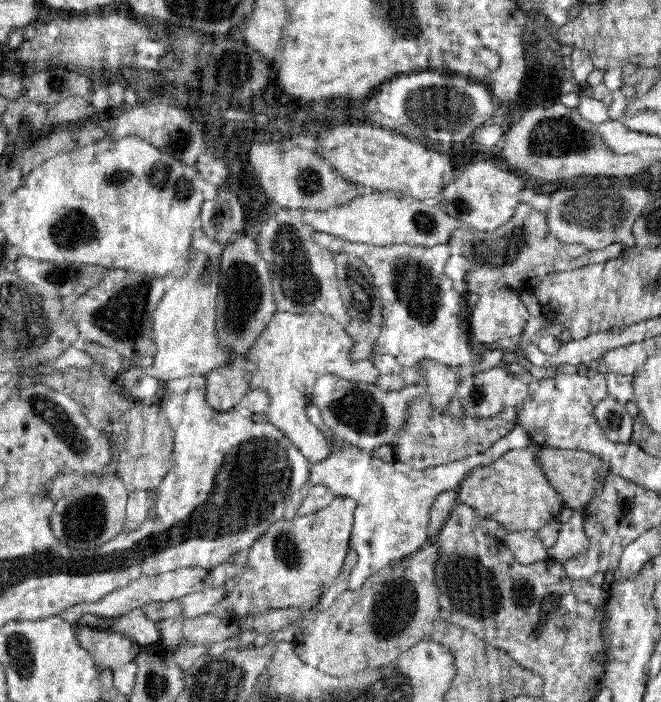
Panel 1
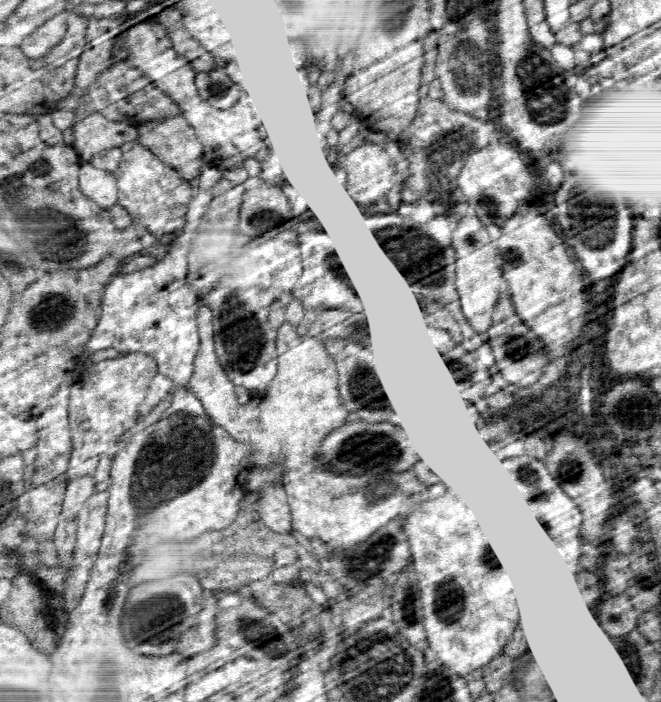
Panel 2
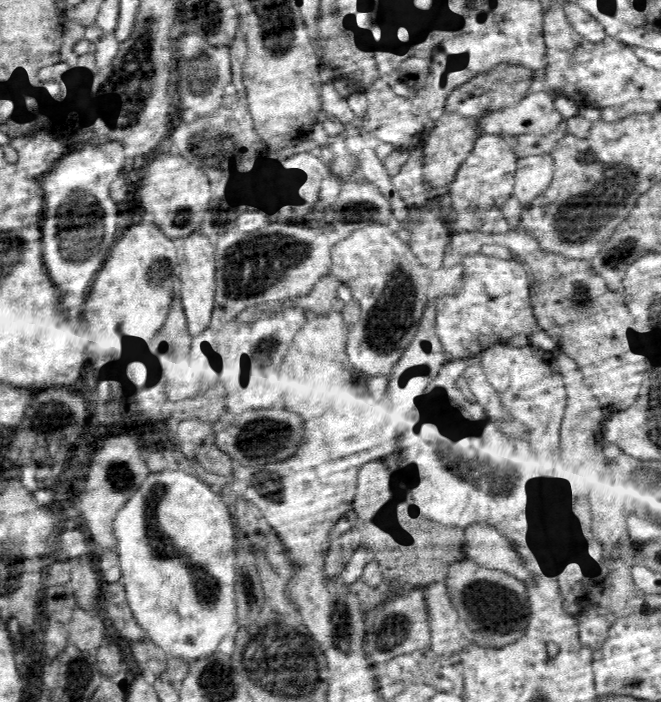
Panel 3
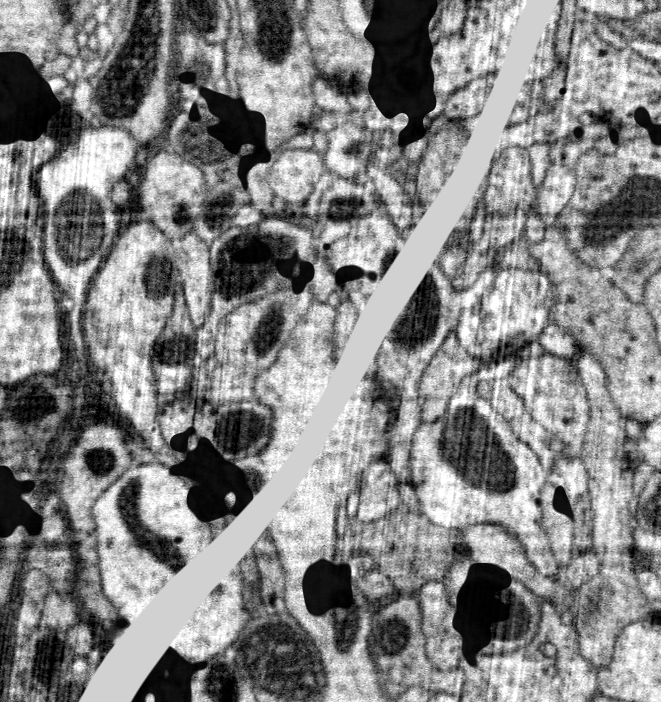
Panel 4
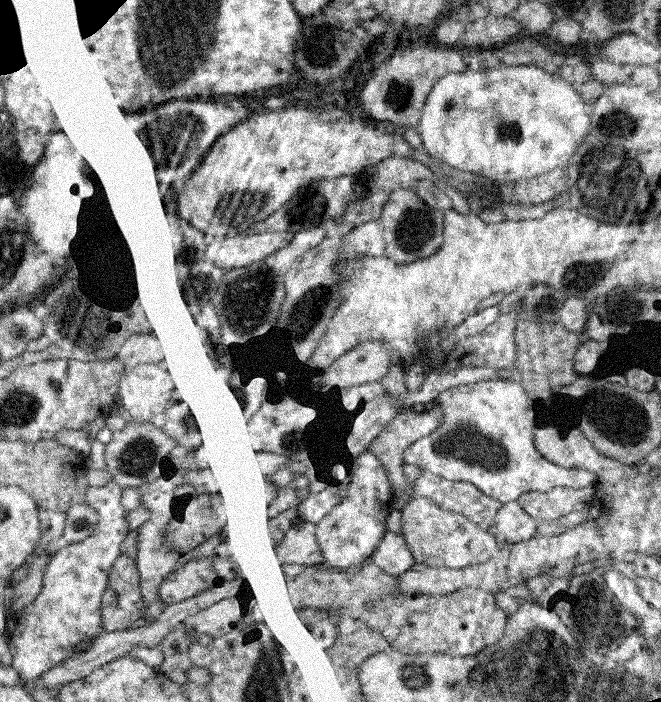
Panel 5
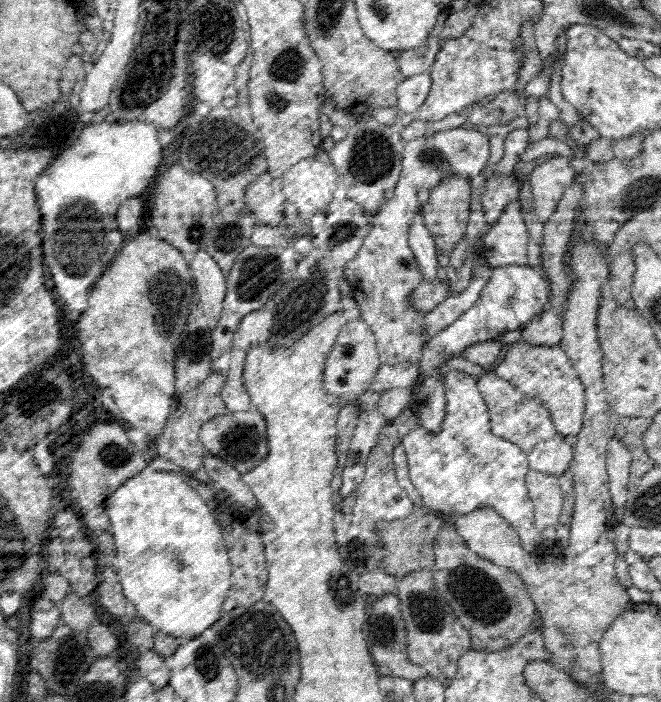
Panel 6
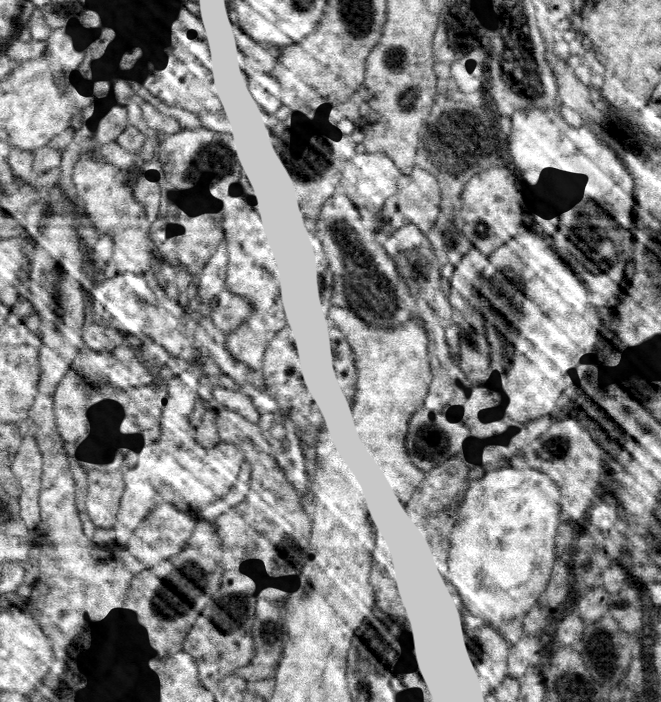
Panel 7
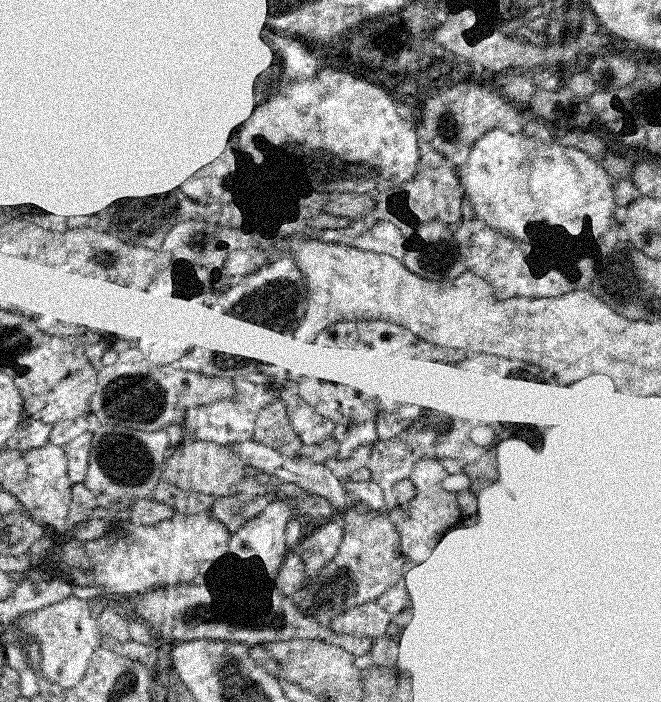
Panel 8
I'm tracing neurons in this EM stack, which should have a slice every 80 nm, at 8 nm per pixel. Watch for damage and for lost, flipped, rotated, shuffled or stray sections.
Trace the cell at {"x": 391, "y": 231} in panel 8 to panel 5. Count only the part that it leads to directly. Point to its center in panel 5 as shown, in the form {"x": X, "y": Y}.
{"x": 314, "y": 290}

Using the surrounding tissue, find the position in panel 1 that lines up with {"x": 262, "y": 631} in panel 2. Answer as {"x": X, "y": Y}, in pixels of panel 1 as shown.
{"x": 63, "y": 422}

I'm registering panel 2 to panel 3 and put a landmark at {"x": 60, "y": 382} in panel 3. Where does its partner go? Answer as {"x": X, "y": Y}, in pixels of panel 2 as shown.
{"x": 630, "y": 369}

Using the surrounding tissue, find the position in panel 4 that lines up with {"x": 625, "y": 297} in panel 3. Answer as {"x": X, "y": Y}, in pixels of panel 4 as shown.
{"x": 646, "y": 306}

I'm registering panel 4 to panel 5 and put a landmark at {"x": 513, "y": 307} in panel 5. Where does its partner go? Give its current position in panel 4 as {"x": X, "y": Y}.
{"x": 356, "y": 526}

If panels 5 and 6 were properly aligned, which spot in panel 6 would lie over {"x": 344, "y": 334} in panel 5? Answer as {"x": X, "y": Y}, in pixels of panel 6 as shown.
{"x": 320, "y": 348}

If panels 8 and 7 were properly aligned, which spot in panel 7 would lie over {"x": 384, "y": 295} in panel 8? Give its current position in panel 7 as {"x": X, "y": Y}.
{"x": 388, "y": 396}

